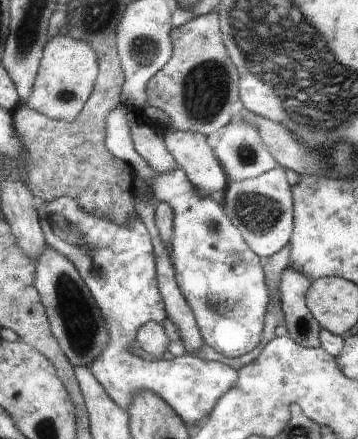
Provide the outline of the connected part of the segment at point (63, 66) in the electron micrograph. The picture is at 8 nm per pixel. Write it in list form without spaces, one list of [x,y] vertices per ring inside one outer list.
[[[59,34],[46,47],[34,94],[26,106],[53,120],[75,122],[97,90],[100,78],[99,54],[91,42]]]

